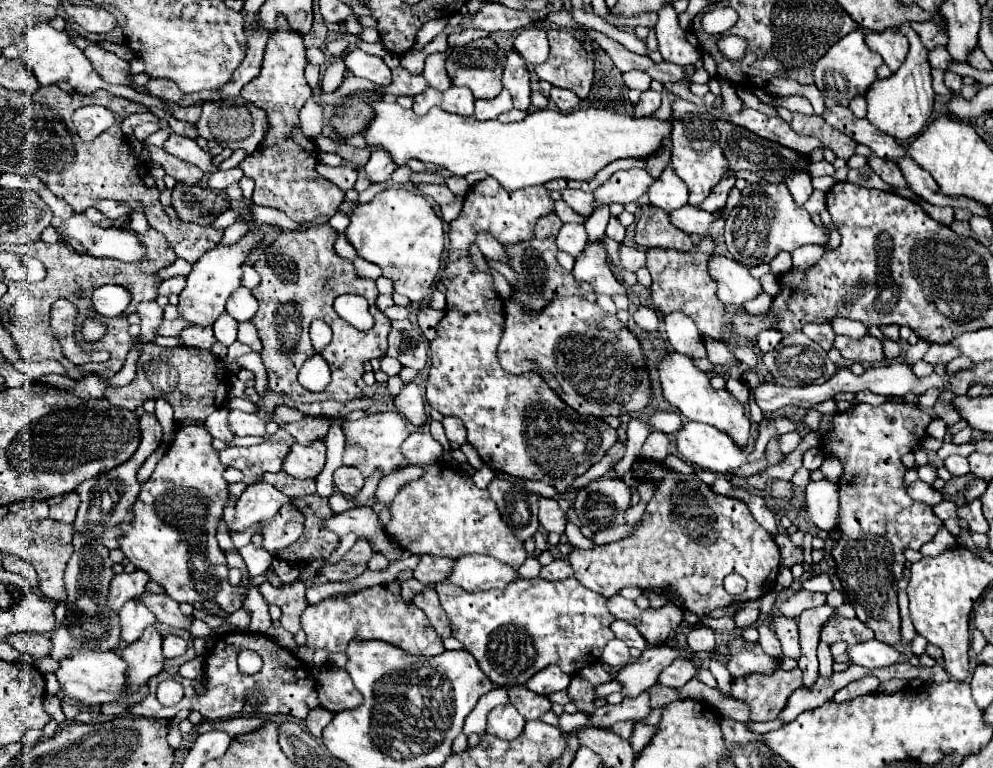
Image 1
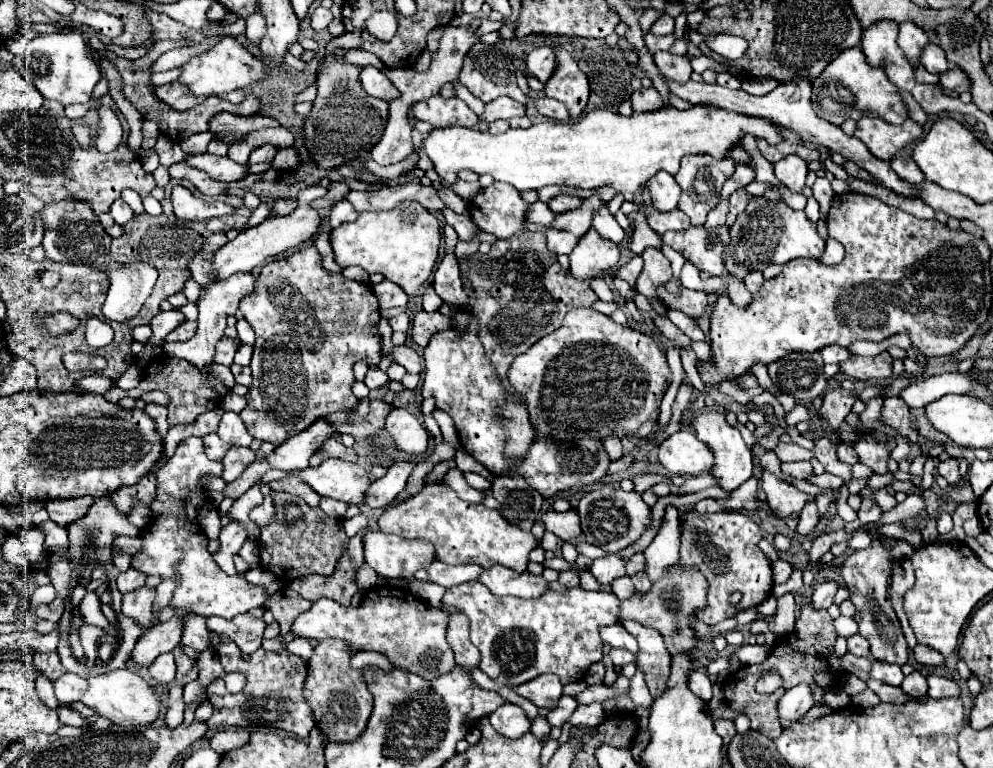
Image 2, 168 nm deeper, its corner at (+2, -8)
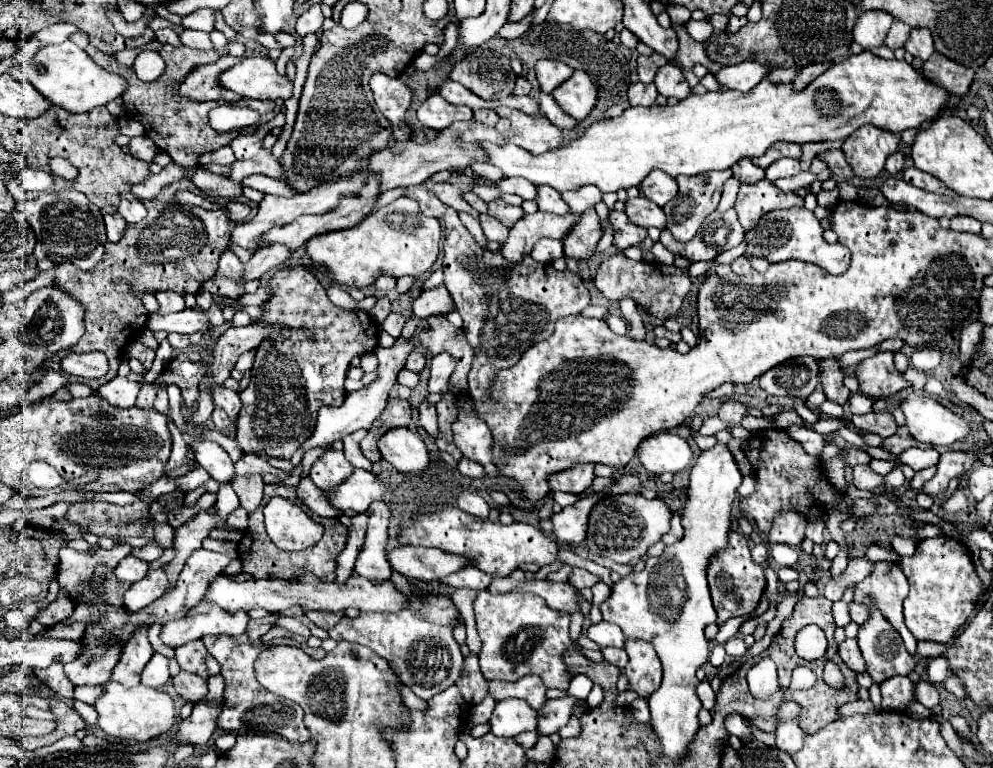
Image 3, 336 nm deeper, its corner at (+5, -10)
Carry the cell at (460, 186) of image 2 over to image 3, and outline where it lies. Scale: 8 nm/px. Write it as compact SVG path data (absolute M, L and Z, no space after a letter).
M375 73L369 81L379 111L391 121L391 133L395 139L411 139L411 127L405 121L405 113L411 103L409 87L403 87L399 79Z

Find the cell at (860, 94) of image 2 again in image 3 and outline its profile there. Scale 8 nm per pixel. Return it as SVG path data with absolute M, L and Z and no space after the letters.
M869 51L859 55L849 55L847 59L831 65L823 75L819 75L805 91L789 93L789 85L773 85L763 79L751 91L717 91L705 95L689 95L675 105L653 105L653 107L629 107L621 117L593 121L579 137L571 139L567 145L541 155L533 155L513 143L493 145L481 143L489 165L503 171L503 177L525 177L535 185L549 185L559 193L577 189L583 185L595 185L601 191L619 191L629 187L639 187L651 169L661 169L671 177L697 175L703 171L729 169L743 157L759 157L777 141L809 143L809 141L835 141L847 139L861 125L875 125L891 133L901 133L909 127L919 127L925 119L937 117L937 113L947 103L949 93L923 75L919 75L907 61L881 59Z

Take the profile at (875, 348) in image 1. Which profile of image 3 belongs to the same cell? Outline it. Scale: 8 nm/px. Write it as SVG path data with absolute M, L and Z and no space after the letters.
M877 353L857 365L855 377L859 381L859 391L871 399L887 399L897 391L909 387L903 375L893 365L893 353Z

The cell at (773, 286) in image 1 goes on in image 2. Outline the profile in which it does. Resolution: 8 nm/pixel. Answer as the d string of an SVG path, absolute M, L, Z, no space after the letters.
M760 271L748 273L748 275L744 277L744 283L746 283L746 287L748 287L748 291L750 291L750 293L756 293L756 291L760 291L760 287L762 287L762 281L764 281L764 277L762 277L762 273L760 273Z

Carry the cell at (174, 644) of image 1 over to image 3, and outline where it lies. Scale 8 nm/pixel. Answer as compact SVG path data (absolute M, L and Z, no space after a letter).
M155 653L151 657L151 661L145 665L145 671L141 673L141 683L145 687L159 689L159 687L167 685L169 679L171 679L171 675L169 675L169 661L167 661L167 657Z

